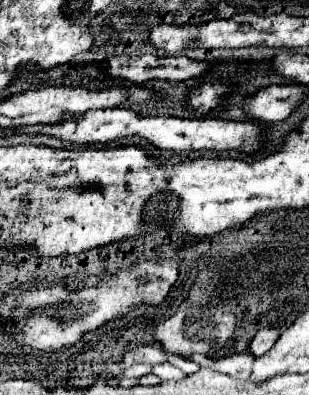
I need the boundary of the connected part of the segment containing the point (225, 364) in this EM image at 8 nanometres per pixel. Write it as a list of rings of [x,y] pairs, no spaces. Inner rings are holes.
[[[243,351],[243,353],[233,353],[229,357],[223,359],[213,359],[203,355],[194,355],[191,359],[196,362],[200,367],[212,368],[213,371],[221,371],[221,373],[231,373],[235,379],[249,379],[251,375],[251,367],[253,367],[253,355],[251,351]]]

